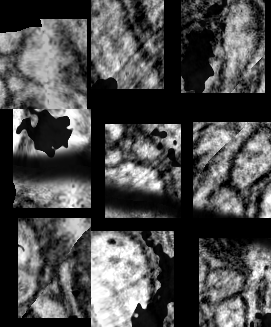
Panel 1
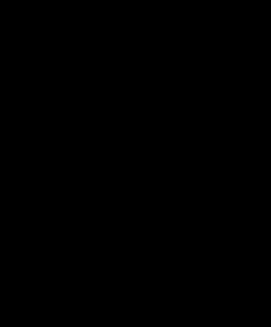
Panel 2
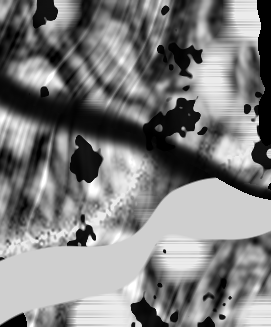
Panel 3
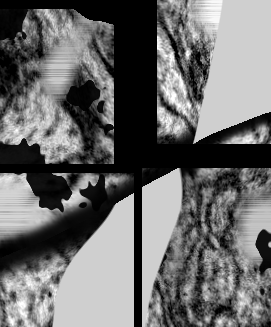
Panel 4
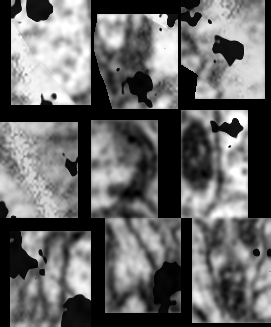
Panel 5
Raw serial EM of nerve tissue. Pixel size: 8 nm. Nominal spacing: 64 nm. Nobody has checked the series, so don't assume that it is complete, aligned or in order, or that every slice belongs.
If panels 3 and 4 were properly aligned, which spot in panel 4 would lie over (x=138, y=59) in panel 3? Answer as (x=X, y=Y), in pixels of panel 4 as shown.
(x=171, y=54)

